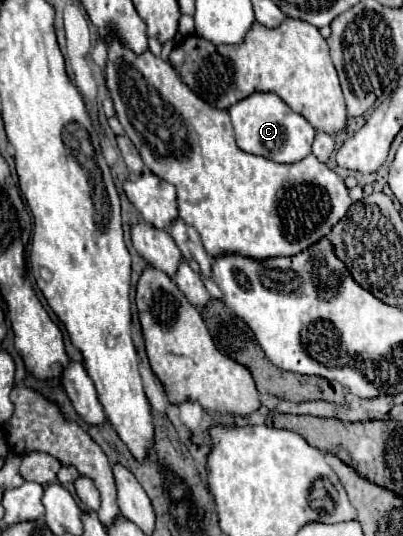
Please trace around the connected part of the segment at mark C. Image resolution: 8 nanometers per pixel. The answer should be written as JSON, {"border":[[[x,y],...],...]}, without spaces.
{"border":[[[253,93],[241,103],[233,105],[229,115],[235,129],[237,147],[245,153],[261,155],[275,163],[297,163],[311,153],[315,129],[305,117],[289,111],[289,107],[285,107],[285,103],[273,93]]]}

